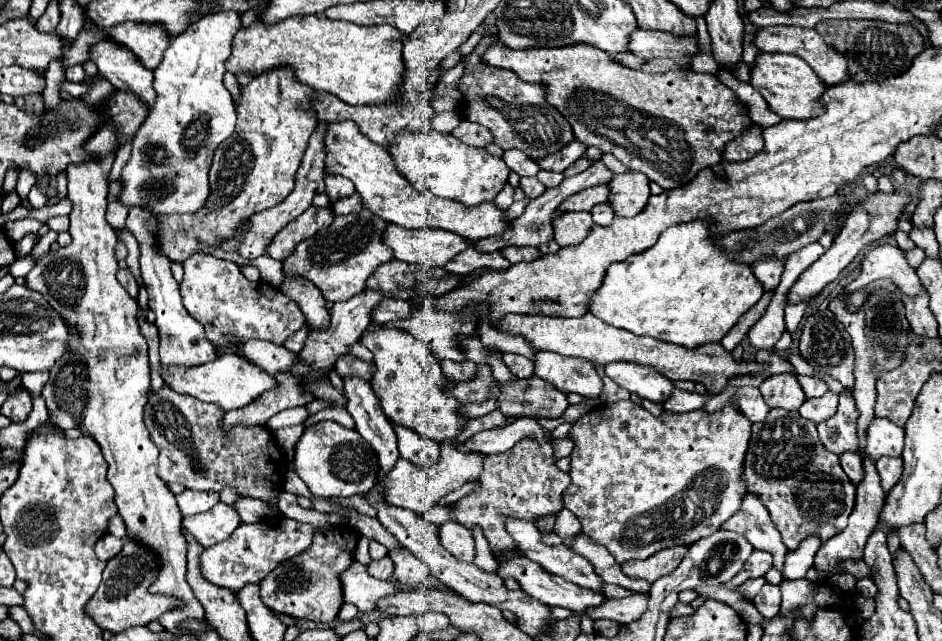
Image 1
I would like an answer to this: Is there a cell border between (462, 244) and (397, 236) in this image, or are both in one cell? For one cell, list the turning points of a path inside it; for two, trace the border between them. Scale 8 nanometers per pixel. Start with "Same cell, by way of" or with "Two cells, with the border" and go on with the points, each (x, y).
Same cell, by way of (452, 252)

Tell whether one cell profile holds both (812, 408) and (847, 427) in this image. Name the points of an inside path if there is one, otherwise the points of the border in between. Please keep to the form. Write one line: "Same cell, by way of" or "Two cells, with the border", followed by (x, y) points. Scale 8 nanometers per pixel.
Two cells, with the border (816, 424), (821, 424), (835, 415), (840, 399), (839, 394)

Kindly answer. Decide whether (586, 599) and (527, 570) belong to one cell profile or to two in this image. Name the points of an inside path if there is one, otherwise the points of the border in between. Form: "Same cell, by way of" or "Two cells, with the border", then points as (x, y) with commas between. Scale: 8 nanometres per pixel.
Same cell, by way of (547, 583)

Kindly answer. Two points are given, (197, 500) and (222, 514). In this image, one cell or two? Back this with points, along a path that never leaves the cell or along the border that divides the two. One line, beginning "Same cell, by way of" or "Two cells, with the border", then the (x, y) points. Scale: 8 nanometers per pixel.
Two cells, with the border (182, 516), (193, 516), (204, 513), (205, 511), (209, 511), (209, 509), (212, 509), (219, 502)

